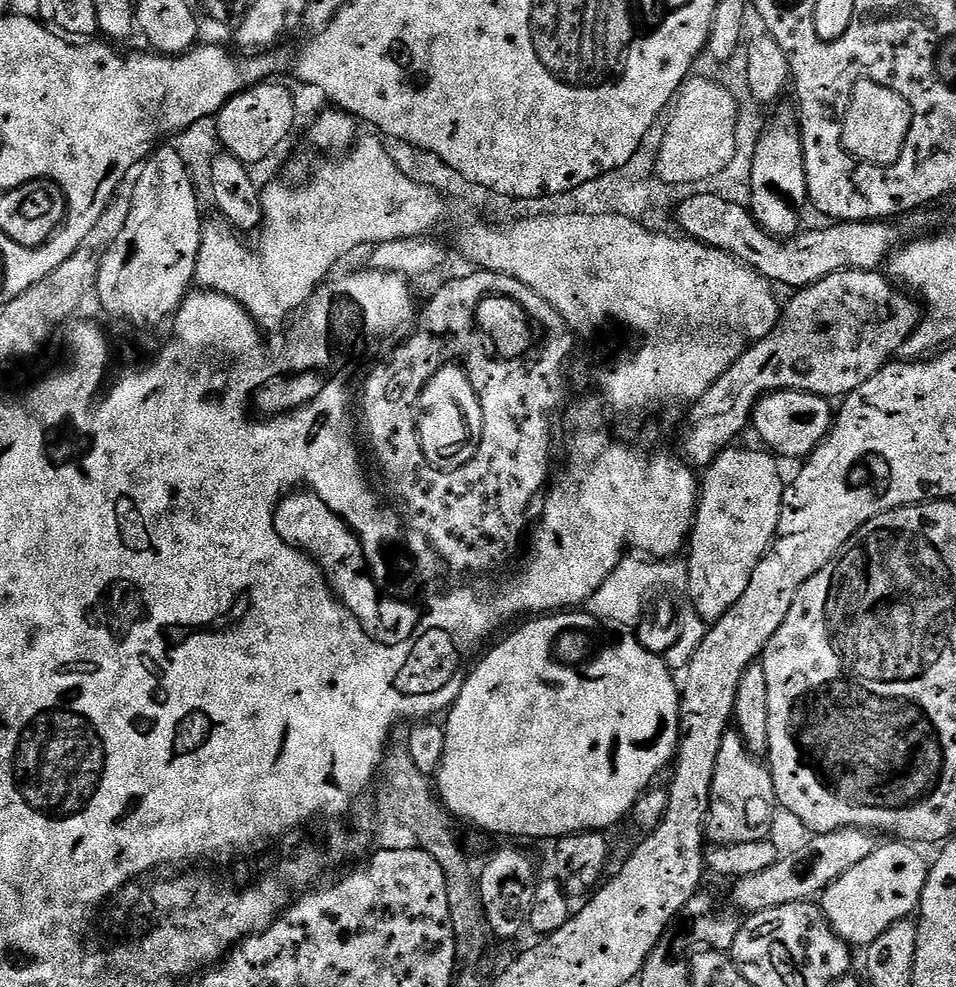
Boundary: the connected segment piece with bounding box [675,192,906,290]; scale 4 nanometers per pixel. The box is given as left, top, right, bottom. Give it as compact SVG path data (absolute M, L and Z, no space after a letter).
M700 192L697 196L685 195L675 209L676 220L681 228L679 231L700 244L729 252L771 280L773 285L785 284L788 290L809 288L814 282L839 272L875 272L883 269L906 240L903 230L895 228L892 225L895 223L888 220L832 222L827 225L829 228L816 228L813 232L801 230L787 238L772 236L753 218L745 205L743 208L735 204L735 199L724 194L717 195L712 192Z

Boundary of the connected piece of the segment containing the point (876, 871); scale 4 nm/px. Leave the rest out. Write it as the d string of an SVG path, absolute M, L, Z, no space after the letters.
M888 842L881 843L863 862L858 862L858 866L853 866L851 870L846 870L842 878L835 880L819 897L818 903L824 910L824 917L832 928L850 946L867 946L878 938L878 934L886 934L890 926L899 920L907 920L919 909L922 890L928 881L929 861L924 861L924 856L919 847L908 842Z

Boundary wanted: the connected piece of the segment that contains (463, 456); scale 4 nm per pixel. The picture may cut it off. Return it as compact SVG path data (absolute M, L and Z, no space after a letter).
M451 363L442 366L440 370L422 389L415 407L417 434L420 439L422 452L428 459L430 466L440 471L448 472L458 470L474 458L478 446L482 442L482 402L478 402L478 394L474 386L470 386L470 378L466 370L459 363Z

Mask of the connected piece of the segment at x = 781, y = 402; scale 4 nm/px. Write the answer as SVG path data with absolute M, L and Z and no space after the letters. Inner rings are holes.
M786 390L781 392L767 392L761 400L756 401L750 417L751 427L756 427L760 435L759 443L767 451L777 457L785 456L788 460L803 461L811 456L819 444L832 431L834 423L834 408L831 408L829 397L799 392L798 390Z

